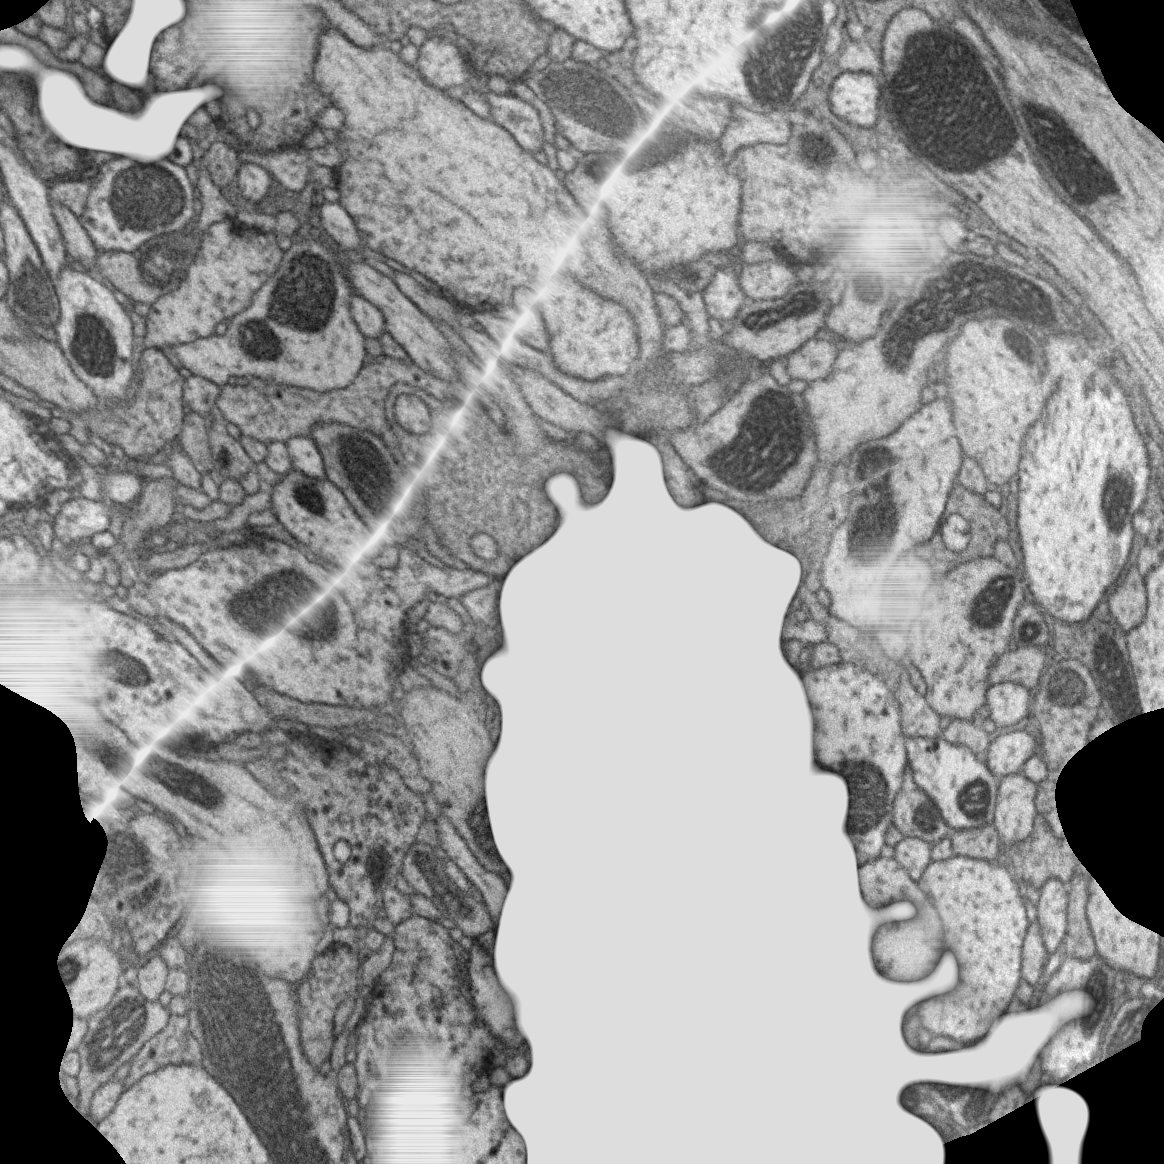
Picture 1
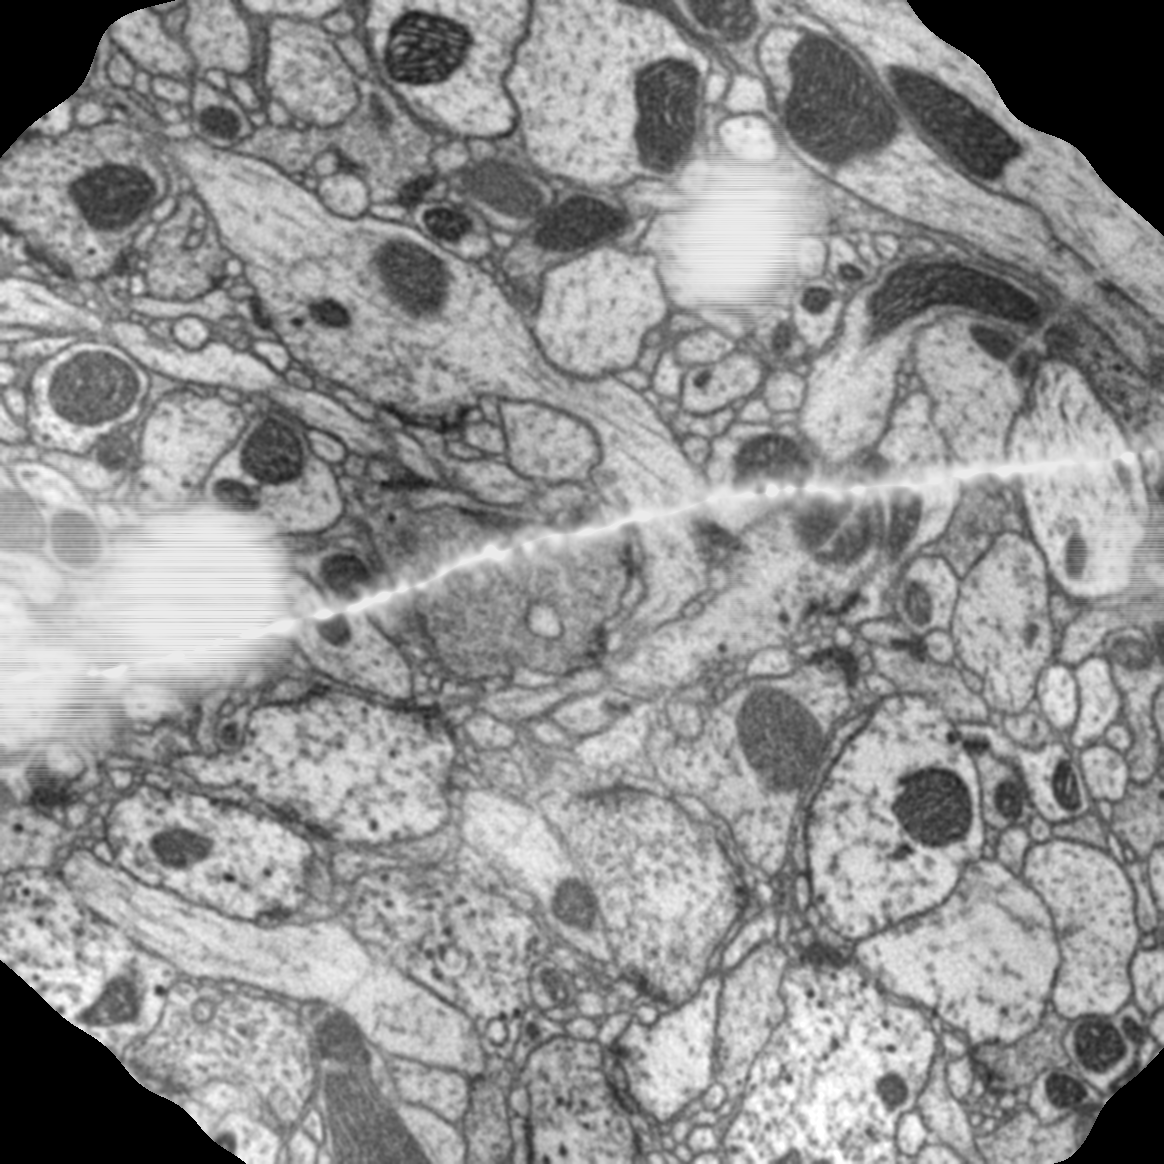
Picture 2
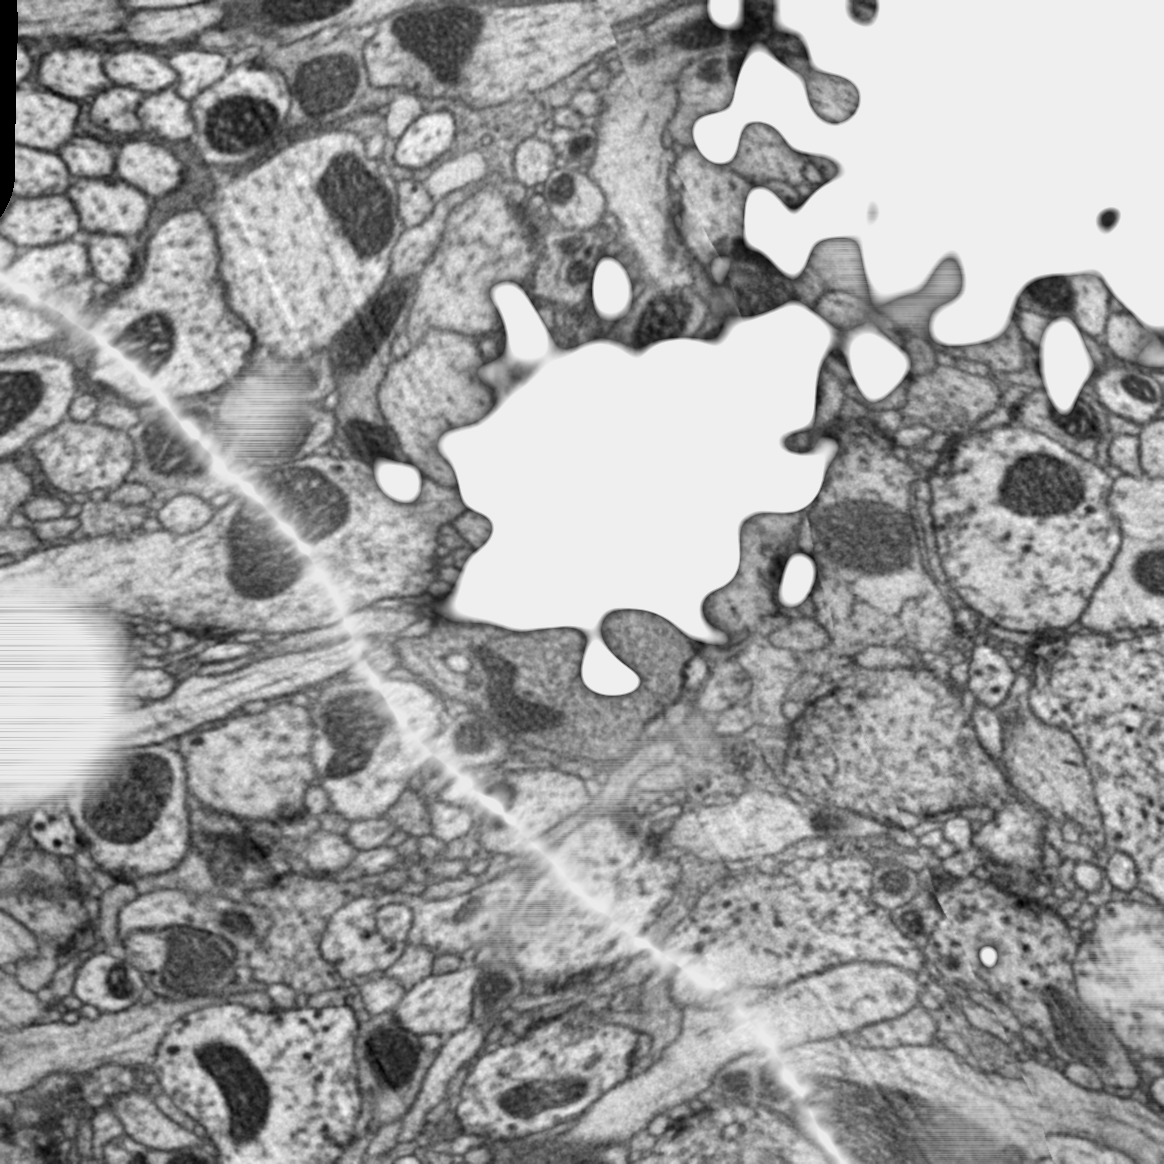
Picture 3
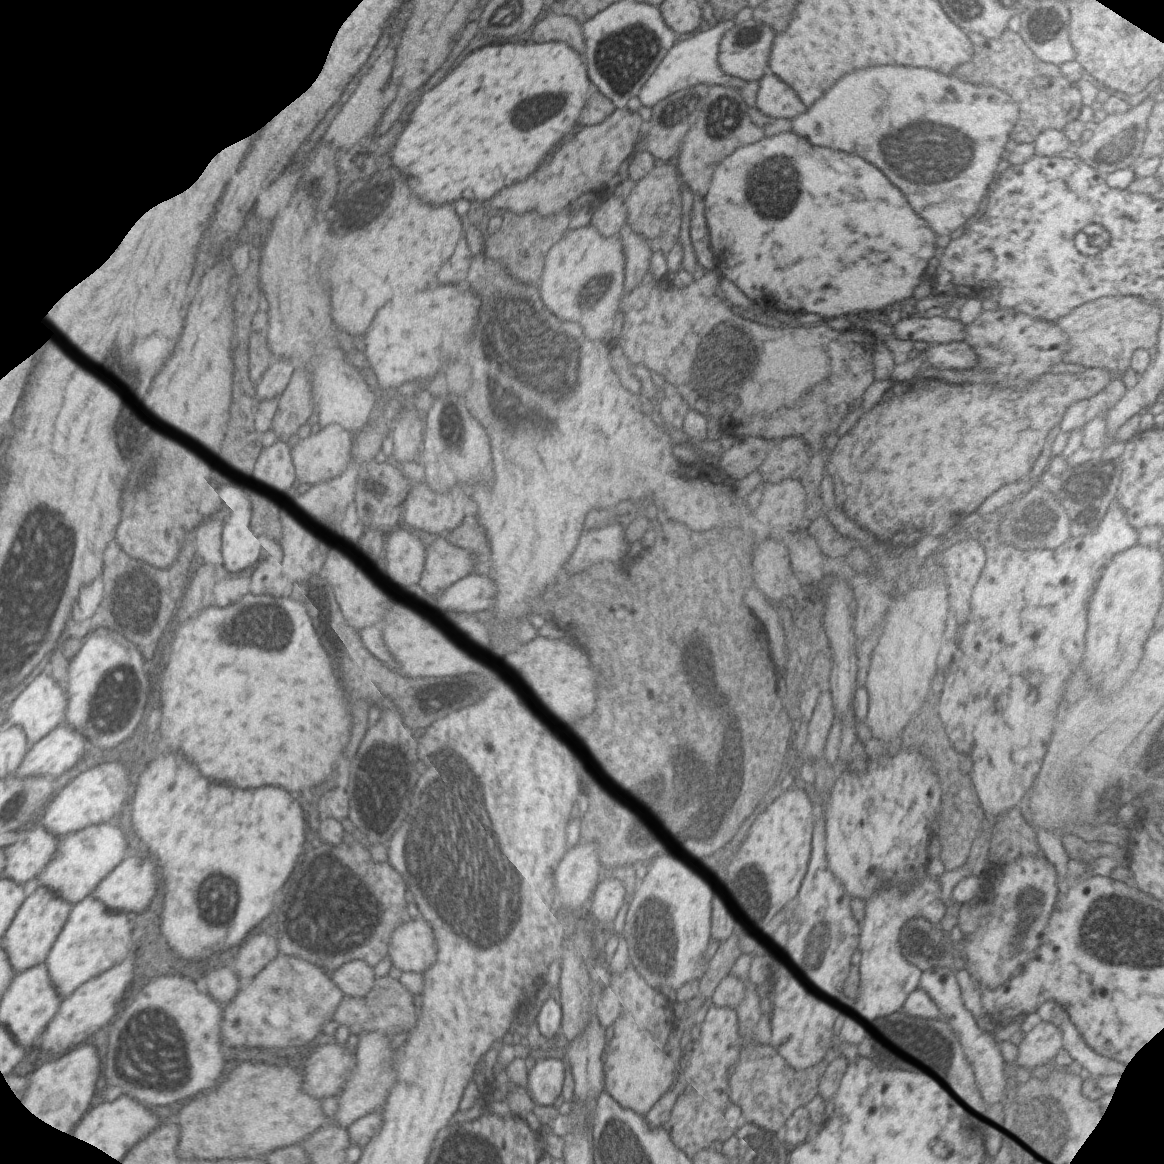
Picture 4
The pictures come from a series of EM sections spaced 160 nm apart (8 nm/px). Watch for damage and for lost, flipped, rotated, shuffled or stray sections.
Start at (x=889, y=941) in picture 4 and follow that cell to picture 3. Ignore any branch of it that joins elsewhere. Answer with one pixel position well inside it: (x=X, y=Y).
(x=443, y=1003)

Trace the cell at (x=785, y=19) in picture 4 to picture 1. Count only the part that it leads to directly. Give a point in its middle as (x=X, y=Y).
(x=984, y=843)

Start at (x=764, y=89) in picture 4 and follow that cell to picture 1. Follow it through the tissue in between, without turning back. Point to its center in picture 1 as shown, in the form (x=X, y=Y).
(x=914, y=854)

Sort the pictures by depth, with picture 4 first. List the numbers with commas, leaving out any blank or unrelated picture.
4, 3, 2, 1

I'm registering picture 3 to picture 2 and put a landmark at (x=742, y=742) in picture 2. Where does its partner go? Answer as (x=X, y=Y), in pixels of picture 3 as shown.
(x=840, y=576)

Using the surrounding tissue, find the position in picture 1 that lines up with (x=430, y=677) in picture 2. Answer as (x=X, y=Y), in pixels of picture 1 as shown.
(x=392, y=544)

